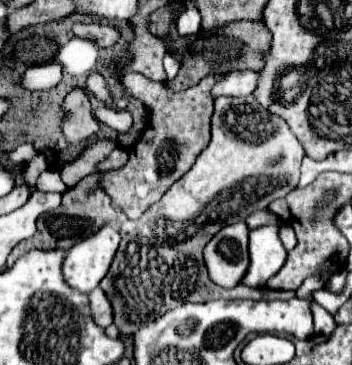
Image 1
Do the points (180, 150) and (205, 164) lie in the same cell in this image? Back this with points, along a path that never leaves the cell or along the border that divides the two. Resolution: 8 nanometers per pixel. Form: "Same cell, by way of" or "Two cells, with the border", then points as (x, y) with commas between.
Two cells, with the border (159, 201), (162, 195), (186, 171), (190, 170), (190, 167), (196, 162), (198, 155), (208, 146), (213, 106)

